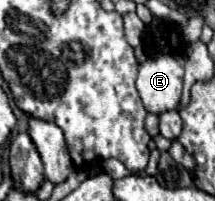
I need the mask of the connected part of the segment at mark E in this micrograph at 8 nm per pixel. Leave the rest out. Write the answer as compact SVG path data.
M174 55L148 57L136 77L136 89L146 111L158 115L176 109L182 97L182 77L184 67Z

